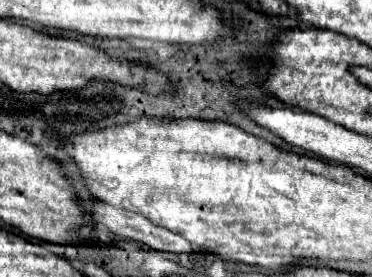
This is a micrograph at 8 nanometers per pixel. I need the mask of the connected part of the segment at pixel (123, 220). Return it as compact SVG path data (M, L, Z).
M104 202L94 204L94 220L104 224L112 234L116 234L124 240L140 242L152 250L178 252L178 254L200 252L200 250L192 248L192 244L188 244L188 240L170 232L168 228L160 228L136 212L124 212L120 208L112 208L110 204L104 204Z

